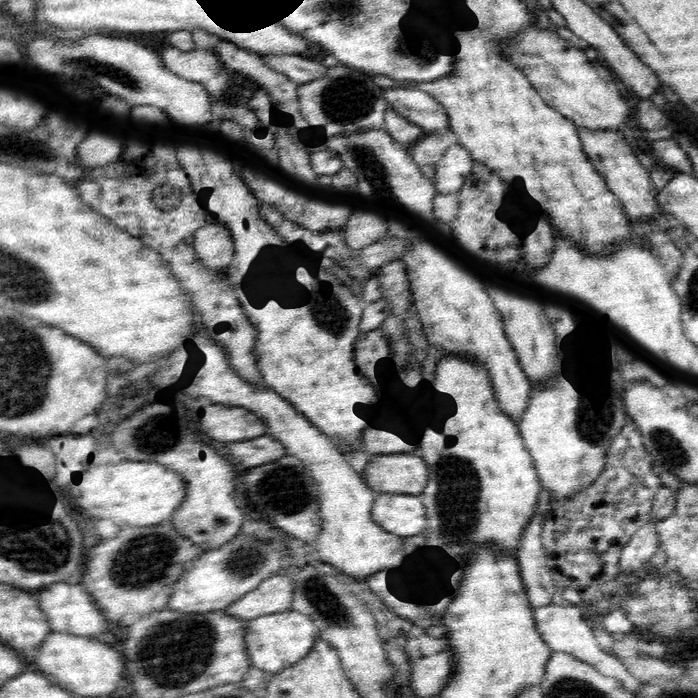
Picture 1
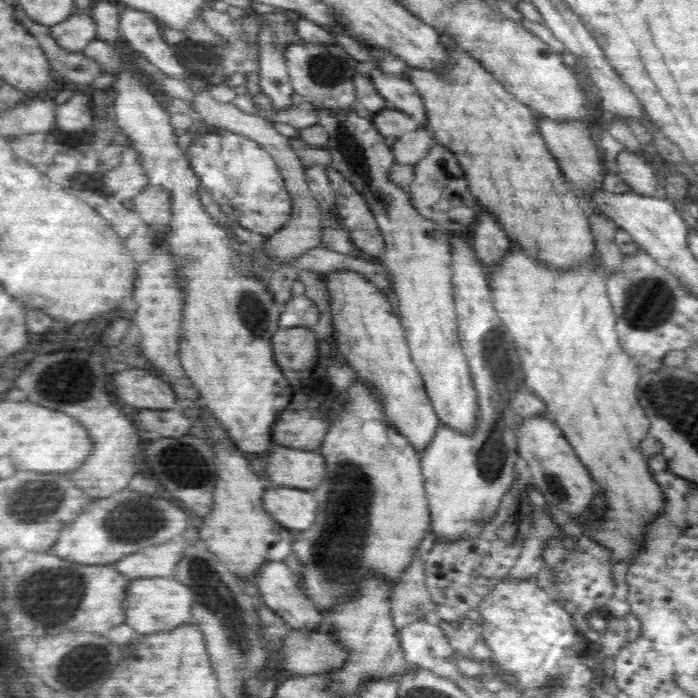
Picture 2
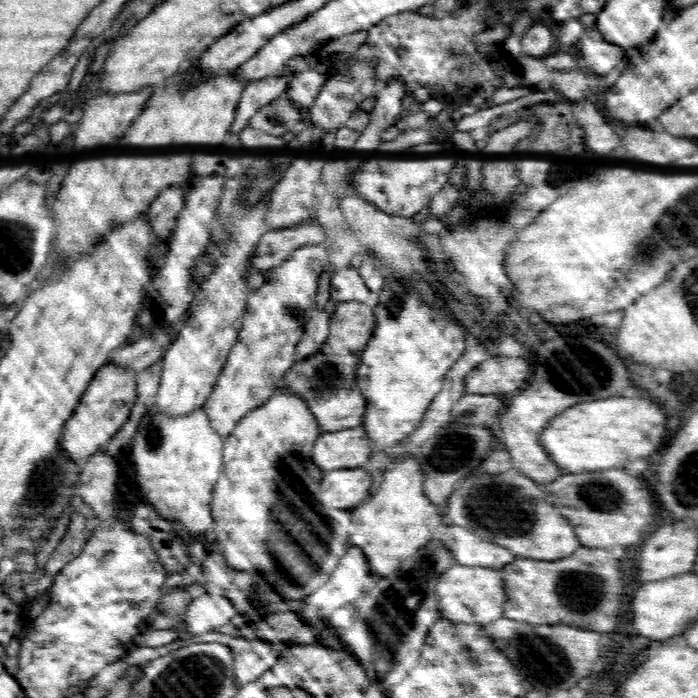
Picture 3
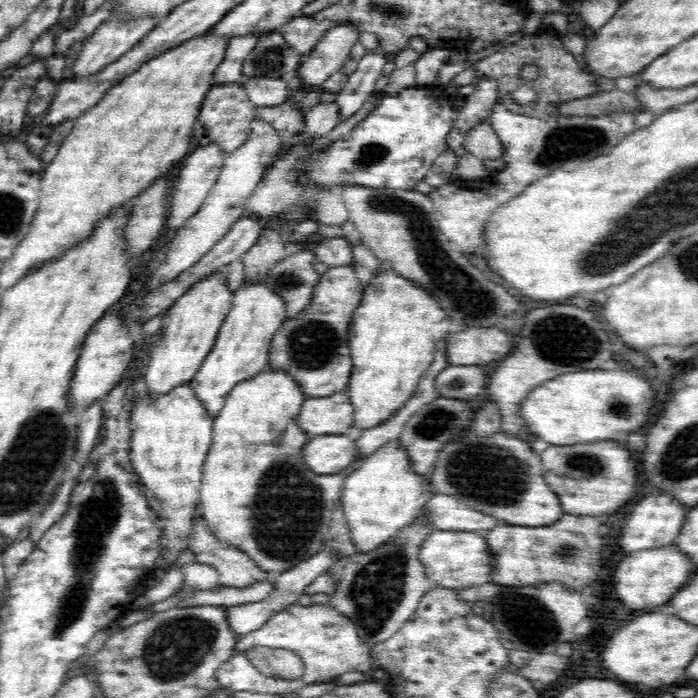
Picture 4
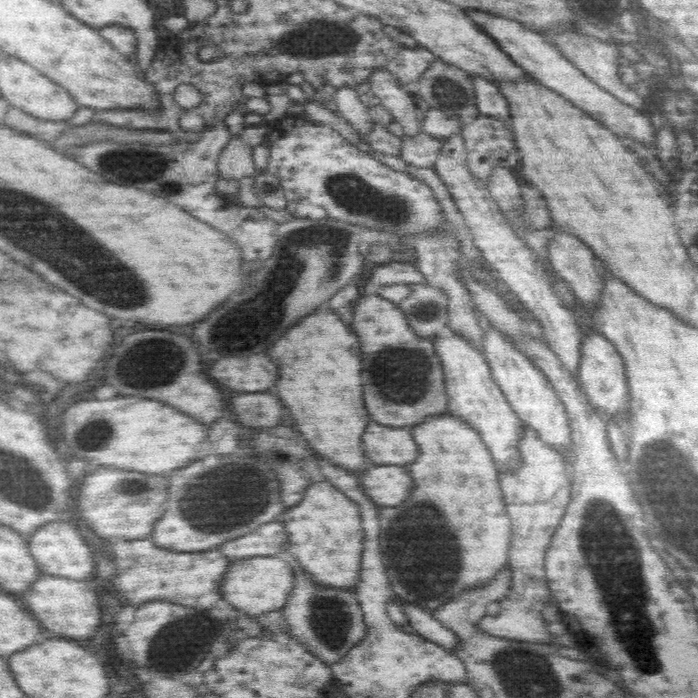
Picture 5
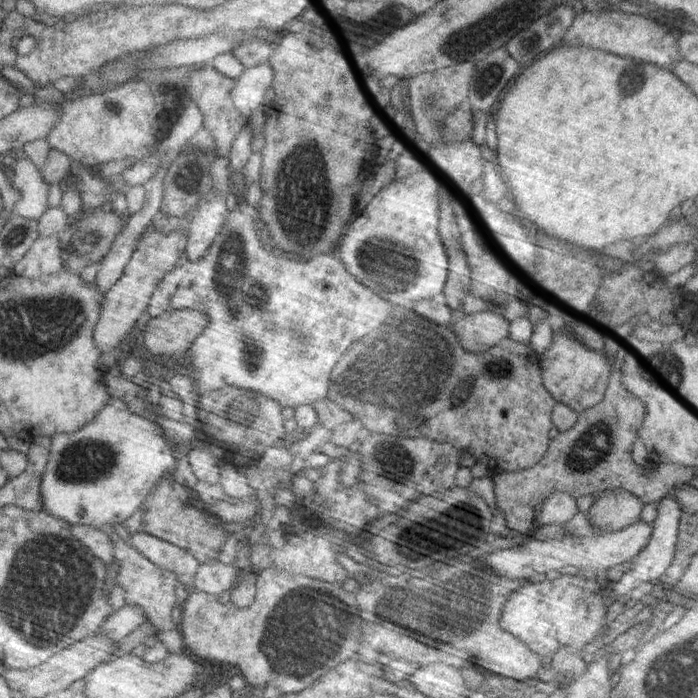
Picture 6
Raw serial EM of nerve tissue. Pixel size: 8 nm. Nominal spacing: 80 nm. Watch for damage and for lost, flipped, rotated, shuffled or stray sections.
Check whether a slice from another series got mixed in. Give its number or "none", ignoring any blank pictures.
6

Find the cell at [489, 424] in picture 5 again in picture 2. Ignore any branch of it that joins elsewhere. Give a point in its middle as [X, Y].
[367, 331]

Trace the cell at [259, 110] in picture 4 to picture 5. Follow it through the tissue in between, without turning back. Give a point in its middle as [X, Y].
[422, 151]

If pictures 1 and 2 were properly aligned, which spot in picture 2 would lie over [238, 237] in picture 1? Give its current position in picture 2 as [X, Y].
[173, 213]

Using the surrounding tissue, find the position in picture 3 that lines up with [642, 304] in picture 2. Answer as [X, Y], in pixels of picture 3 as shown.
[12, 251]

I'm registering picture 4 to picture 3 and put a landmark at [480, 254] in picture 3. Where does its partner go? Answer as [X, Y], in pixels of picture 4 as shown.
[471, 226]

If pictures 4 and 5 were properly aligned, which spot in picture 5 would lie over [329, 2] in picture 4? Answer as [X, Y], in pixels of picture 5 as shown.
[388, 33]

